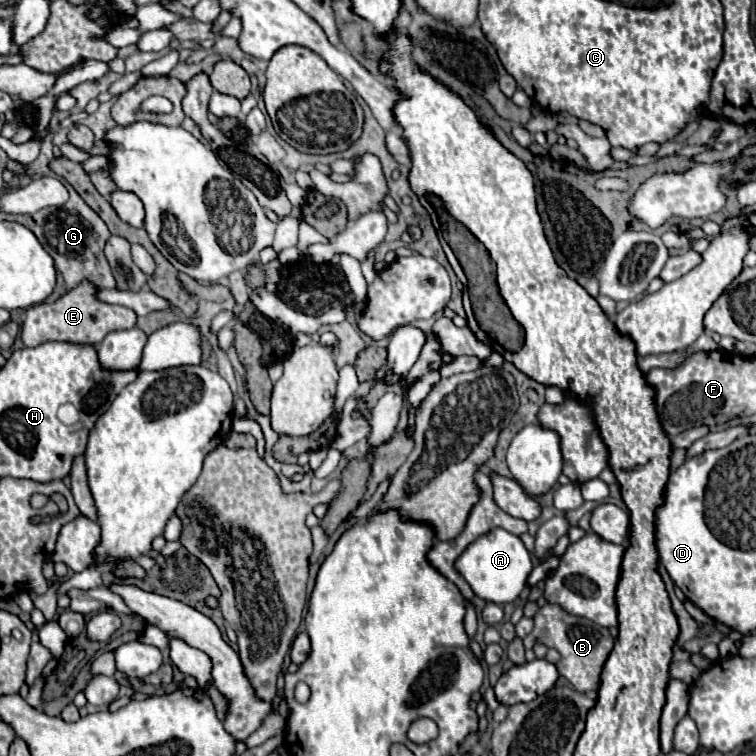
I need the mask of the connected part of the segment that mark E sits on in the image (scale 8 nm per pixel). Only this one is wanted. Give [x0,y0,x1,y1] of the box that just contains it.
[20,284,136,346]

